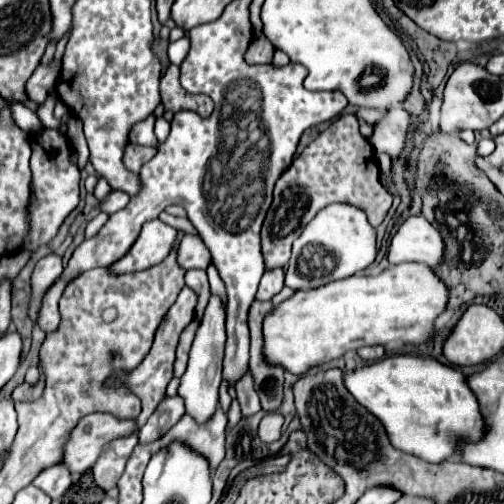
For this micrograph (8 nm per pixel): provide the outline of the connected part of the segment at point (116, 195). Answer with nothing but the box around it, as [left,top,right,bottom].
[101,191,129,215]

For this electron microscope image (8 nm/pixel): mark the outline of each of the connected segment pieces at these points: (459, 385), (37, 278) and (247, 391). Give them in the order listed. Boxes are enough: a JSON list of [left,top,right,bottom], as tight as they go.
[[345,355,487,463],[29,255,63,323],[235,373,261,417]]

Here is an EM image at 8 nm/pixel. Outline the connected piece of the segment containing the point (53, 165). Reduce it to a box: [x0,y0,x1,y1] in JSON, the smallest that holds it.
[25,129,79,251]

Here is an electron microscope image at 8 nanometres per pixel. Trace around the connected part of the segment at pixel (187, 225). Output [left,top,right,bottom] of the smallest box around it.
[159,211,199,235]

